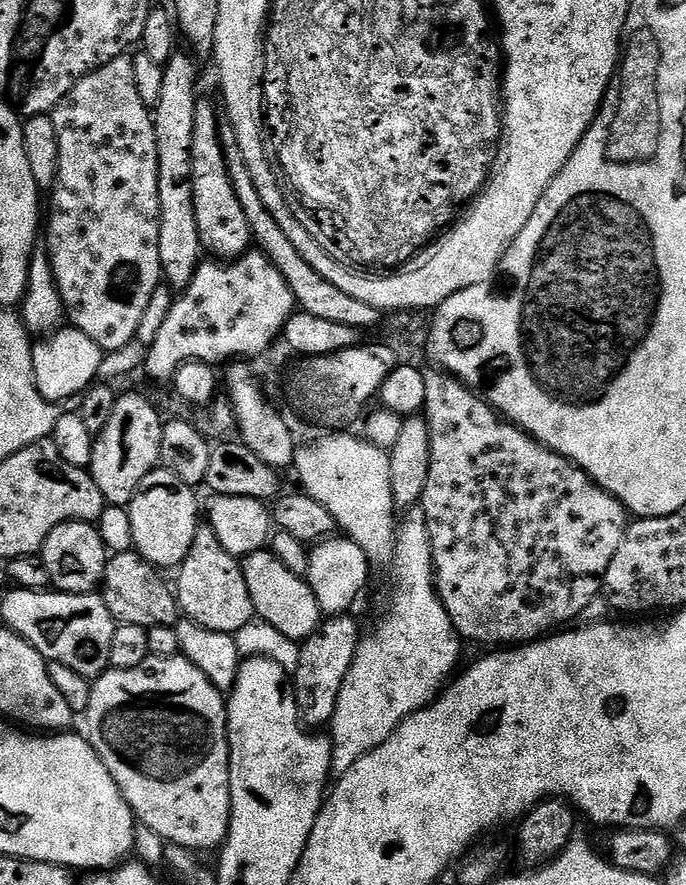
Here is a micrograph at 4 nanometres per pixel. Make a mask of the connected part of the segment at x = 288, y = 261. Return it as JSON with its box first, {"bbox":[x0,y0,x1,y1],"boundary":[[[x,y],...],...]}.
{"bbox":[220,119,382,330],"boundary":[[[227,119],[220,122],[220,141],[222,142],[222,154],[226,158],[226,171],[230,173],[230,182],[234,182],[234,194],[238,194],[238,202],[242,205],[242,210],[246,213],[246,222],[250,222],[250,234],[252,235],[255,247],[264,253],[274,266],[286,278],[286,286],[296,298],[299,311],[306,314],[314,314],[318,318],[329,320],[329,322],[339,322],[342,326],[350,326],[367,330],[379,322],[382,316],[381,309],[370,306],[370,302],[362,302],[357,296],[346,294],[343,290],[338,290],[334,282],[326,282],[302,254],[298,254],[298,249],[294,247],[294,242],[290,242],[290,237],[278,226],[274,214],[266,210],[262,198],[258,194],[258,189],[254,186],[254,178],[250,178],[250,169],[246,166],[246,158],[242,158],[242,150],[238,147],[238,134],[234,134],[234,126]]]}

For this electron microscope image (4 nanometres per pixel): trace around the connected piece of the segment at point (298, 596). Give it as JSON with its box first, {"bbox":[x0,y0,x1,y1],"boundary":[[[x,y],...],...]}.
{"bbox":[240,550,322,642],"boundary":[[[261,550],[243,557],[240,569],[246,578],[246,590],[250,590],[253,613],[259,619],[274,626],[286,638],[297,642],[309,640],[319,632],[322,613],[318,598],[314,596],[314,590],[305,577],[290,574],[290,570],[286,570],[286,566],[278,562],[271,550]]]}

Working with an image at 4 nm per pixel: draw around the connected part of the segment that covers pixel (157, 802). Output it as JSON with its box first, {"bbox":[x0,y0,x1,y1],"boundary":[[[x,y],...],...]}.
{"bbox":[86,654,232,850],"boundary":[[[181,654],[170,658],[149,656],[146,662],[142,662],[142,666],[134,666],[134,670],[118,670],[117,668],[109,667],[107,672],[95,677],[86,719],[88,719],[86,739],[94,746],[98,758],[102,758],[102,762],[106,762],[106,770],[110,770],[114,782],[120,787],[121,794],[132,807],[132,814],[139,823],[150,826],[150,830],[157,832],[165,842],[177,843],[178,846],[188,847],[193,850],[201,850],[200,848],[213,848],[213,850],[216,850],[223,845],[224,840],[228,836],[230,810],[232,809],[228,706],[225,693],[212,685],[210,678],[194,662]]]}

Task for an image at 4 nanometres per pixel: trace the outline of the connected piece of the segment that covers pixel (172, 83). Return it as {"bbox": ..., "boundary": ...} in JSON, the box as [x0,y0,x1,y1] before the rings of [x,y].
{"bbox":[152,54,205,290],"boundary":[[[177,54],[170,58],[168,64],[163,65],[162,94],[154,105],[152,117],[158,142],[158,262],[163,283],[173,290],[183,290],[190,286],[205,255],[202,238],[198,238],[198,221],[194,214],[194,186],[190,162],[190,146],[194,143],[194,110],[198,99],[197,61],[191,55],[188,56]]]}

